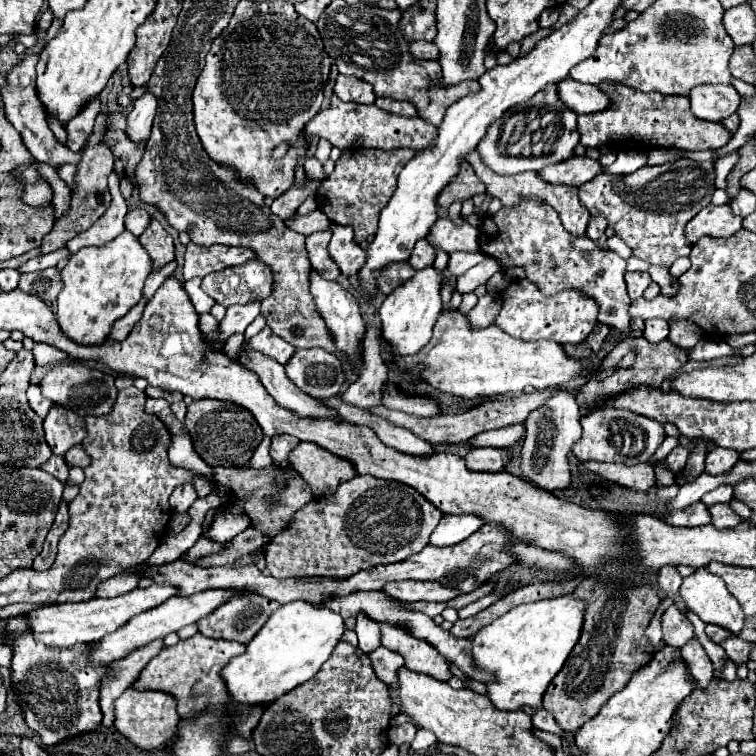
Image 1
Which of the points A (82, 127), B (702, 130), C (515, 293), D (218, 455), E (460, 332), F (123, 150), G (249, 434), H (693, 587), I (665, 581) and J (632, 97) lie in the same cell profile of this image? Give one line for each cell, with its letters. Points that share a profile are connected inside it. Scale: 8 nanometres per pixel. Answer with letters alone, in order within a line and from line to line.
A
B J
C
D G
E
F
H
I

